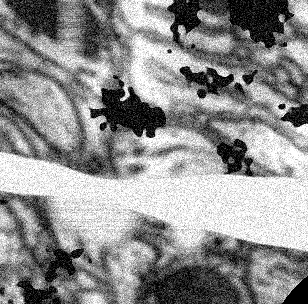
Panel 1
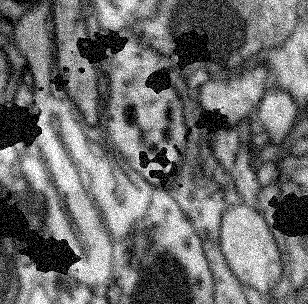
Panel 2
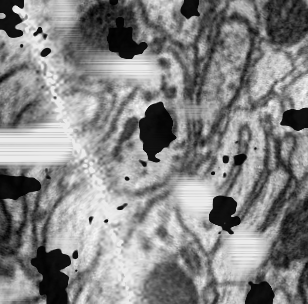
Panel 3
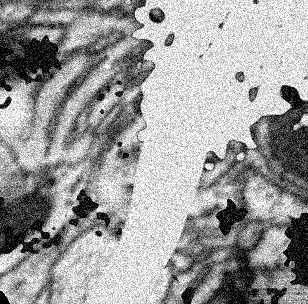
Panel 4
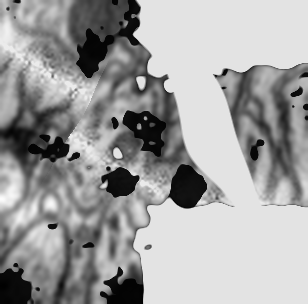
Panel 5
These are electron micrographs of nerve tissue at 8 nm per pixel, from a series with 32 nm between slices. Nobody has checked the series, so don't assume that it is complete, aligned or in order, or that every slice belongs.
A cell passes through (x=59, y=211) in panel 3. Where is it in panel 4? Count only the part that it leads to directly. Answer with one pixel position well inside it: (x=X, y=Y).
(x=85, y=267)

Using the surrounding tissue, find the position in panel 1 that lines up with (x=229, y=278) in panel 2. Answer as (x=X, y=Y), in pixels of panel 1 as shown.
(x=29, y=63)

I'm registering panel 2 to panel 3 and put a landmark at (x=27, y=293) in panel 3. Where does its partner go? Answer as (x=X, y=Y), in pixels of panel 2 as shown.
(x=306, y=300)

